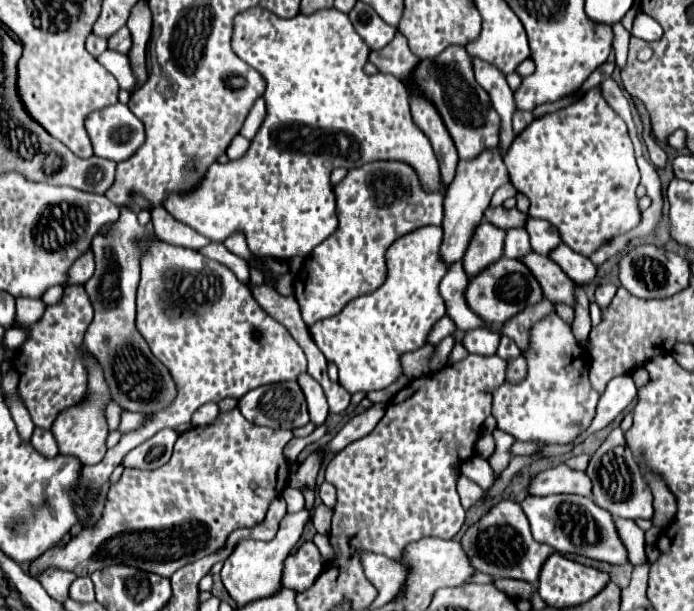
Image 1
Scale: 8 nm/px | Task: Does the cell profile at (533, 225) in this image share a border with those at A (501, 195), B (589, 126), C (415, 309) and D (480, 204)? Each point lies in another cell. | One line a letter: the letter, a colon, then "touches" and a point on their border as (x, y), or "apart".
A: apart
B: touches (549, 223)
C: apart
D: apart

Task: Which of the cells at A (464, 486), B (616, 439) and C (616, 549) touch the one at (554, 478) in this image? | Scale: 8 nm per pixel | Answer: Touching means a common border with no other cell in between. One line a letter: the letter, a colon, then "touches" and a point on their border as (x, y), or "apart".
A: apart
B: touches (591, 482)
C: touches (561, 493)

